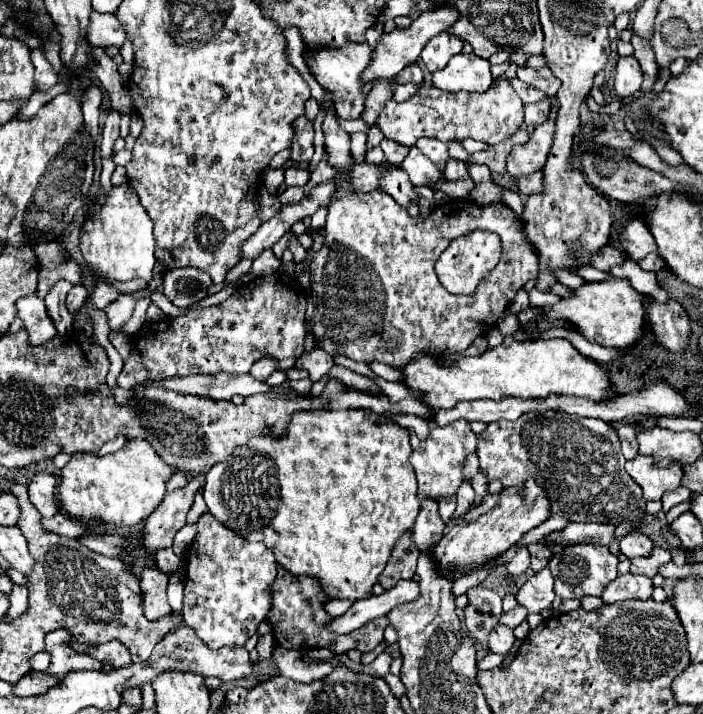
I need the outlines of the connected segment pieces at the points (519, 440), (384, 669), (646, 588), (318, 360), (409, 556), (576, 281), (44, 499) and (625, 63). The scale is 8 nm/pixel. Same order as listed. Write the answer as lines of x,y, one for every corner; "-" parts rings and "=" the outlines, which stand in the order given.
552,409
546,413
524,413
524,423
508,423
508,429
502,421
488,425
478,437
478,457
480,473
484,473
488,481
498,479
504,487
524,491
526,481
534,479
550,499
550,513
570,521
638,525
646,517
642,489
624,469
626,459
620,449
618,433
602,419
=
384,651
384,653
380,653
370,665
358,663
356,667
352,667
352,671
368,673
368,675
372,675
372,677
386,677
386,675
390,673
390,663
392,663
392,657
=
626,573
626,575
620,575
612,585
608,585
602,599
608,605
618,603
618,601
628,601
628,599
646,601
646,599
652,597
652,591
654,591
654,583
652,583
650,577
=
314,347
312,351
308,351
302,357
298,357
298,367
306,369
310,373
312,381
320,381
330,371
332,365
334,365
332,355
320,351
318,347
=
406,535
392,551
392,557
380,577
380,585
384,589
390,589
400,579
412,579
412,575
416,571
416,561
418,561
416,547
412,545
410,535
=
554,271
554,276
558,279
558,283
566,285
571,289
576,289
585,282
580,276
568,271
=
40,471
34,475
34,479
28,485
28,495
32,505
40,511
42,517
54,517
56,513
60,513
58,501
56,501
56,489
58,489
58,481
54,475
=
620,57
614,75
614,91
620,99
626,99
638,91
638,81
642,81
642,69
636,57

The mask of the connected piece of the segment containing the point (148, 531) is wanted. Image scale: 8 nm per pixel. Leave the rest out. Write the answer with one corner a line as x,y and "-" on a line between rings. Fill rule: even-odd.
192,477
188,483
188,489
178,489
174,493
168,493
160,505
152,513
152,517
146,519
144,531
142,531
142,547
156,555
156,551
172,547
174,535
180,527
186,525
186,513
190,511
194,503
194,495
200,491
204,479

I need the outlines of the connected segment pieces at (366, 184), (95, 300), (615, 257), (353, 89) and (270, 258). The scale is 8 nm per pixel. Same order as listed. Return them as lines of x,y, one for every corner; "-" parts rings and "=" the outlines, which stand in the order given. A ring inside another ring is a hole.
356,163
352,169
352,183
360,193
380,189
380,177
384,175
382,163
=
130,185
112,187
104,207
84,225
84,233
80,237
80,249
94,277
94,291
86,299
86,305
104,311
112,301
116,301
122,291
112,287
112,281
132,281
142,279
146,283
152,281
154,269
154,235
152,221
144,207
140,205
136,191
=
606,245
604,253
600,253
600,257
596,257
596,261
592,261
592,267
600,269
600,271
610,271
616,265
622,265
628,259
628,255
620,249
616,249
614,245
=
352,43
352,45
344,45
340,49
314,49
312,53
306,53
306,63
312,71
312,75
318,79
318,83
334,93
334,107
338,117
342,119
358,119
362,115
362,111
366,109
364,99
364,69
370,65
372,59
372,49
368,43
=
272,249
264,250
252,264
253,273
259,276
271,275
275,273
280,267
281,260
278,259

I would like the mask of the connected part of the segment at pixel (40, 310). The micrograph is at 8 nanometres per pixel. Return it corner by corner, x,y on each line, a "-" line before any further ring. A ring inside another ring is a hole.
36,295
22,297
20,301
16,301
16,307
24,329
28,331
28,341
32,341
32,345
42,345
58,335
56,327
52,325
52,319
44,309
42,299
38,299

